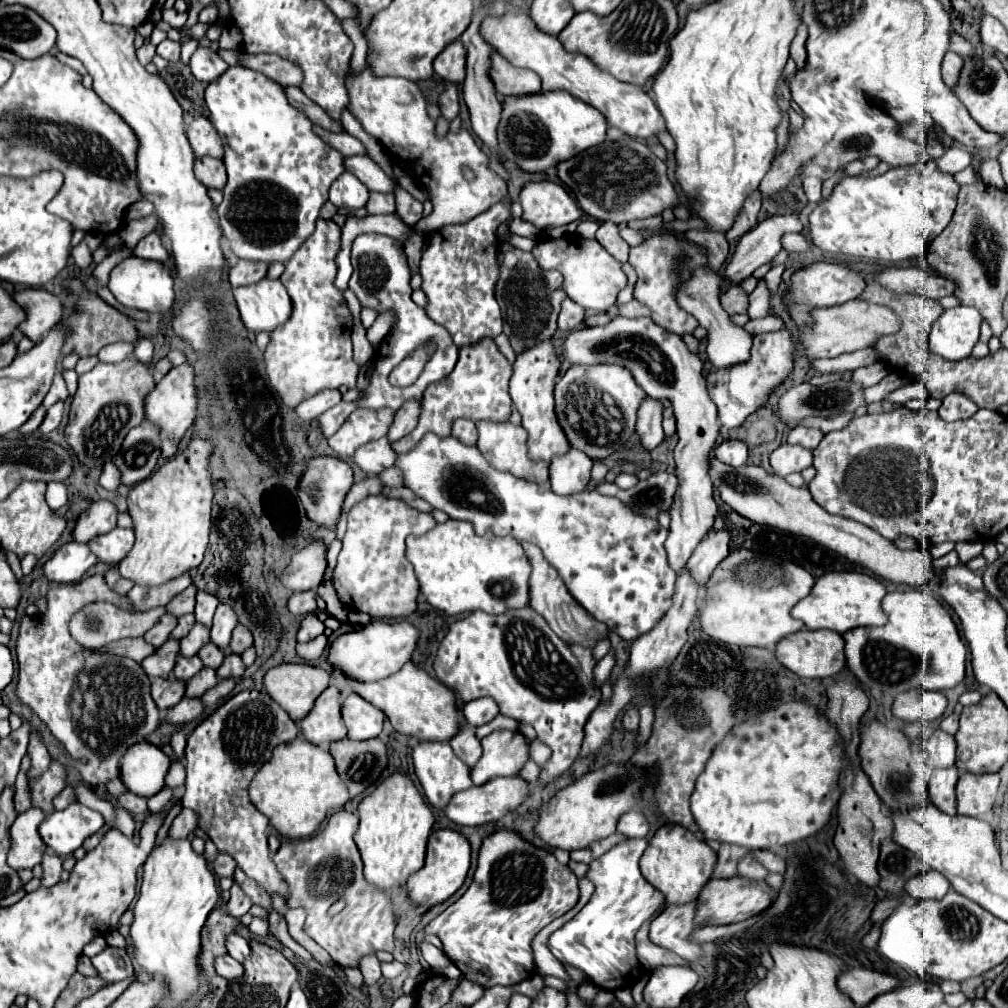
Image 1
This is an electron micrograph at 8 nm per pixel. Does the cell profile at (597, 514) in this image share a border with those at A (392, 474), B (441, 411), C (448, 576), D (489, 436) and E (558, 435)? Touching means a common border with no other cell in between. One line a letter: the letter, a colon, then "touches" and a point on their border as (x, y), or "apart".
A: touches (401, 474)
B: touches (423, 437)
C: touches (486, 532)
D: touches (506, 470)
E: apart

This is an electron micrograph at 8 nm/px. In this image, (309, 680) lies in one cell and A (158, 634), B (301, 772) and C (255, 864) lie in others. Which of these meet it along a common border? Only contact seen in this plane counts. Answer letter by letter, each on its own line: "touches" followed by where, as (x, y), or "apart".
A: apart
B: apart
C: touches (281, 707)

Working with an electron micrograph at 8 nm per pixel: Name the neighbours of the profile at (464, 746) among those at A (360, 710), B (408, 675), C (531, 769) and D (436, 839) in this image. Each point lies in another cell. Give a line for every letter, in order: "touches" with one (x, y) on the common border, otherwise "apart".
A: apart
B: touches (457, 732)
C: apart
D: apart

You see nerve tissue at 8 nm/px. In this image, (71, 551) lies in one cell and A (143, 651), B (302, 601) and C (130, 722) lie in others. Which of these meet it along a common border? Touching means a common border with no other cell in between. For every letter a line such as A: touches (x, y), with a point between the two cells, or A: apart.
A: apart
B: apart
C: touches (72, 582)

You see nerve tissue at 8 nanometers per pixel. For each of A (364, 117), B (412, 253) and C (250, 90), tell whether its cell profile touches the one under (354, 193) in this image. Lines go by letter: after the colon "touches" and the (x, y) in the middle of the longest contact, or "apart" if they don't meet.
A: apart
B: apart
C: touches (331, 184)

